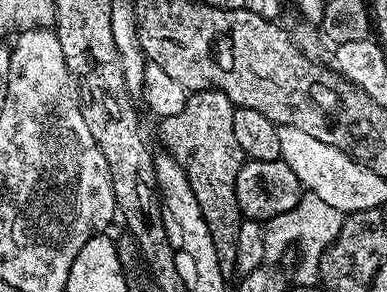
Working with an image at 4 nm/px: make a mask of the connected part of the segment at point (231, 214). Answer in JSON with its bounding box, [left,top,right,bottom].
[158,89,245,265]

